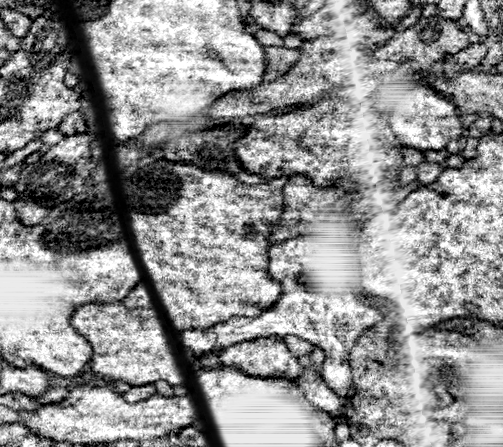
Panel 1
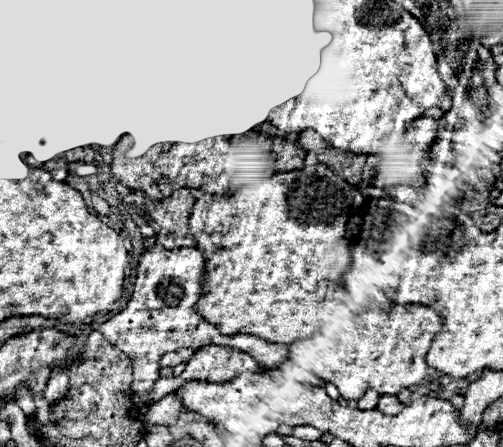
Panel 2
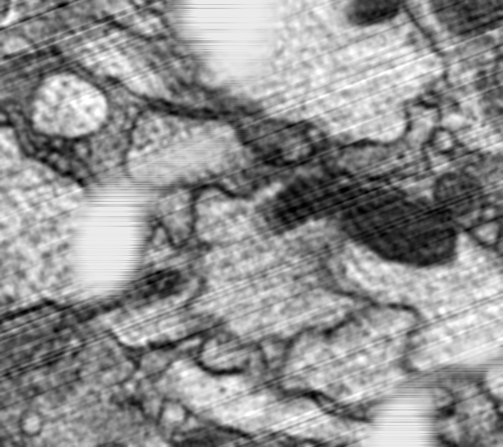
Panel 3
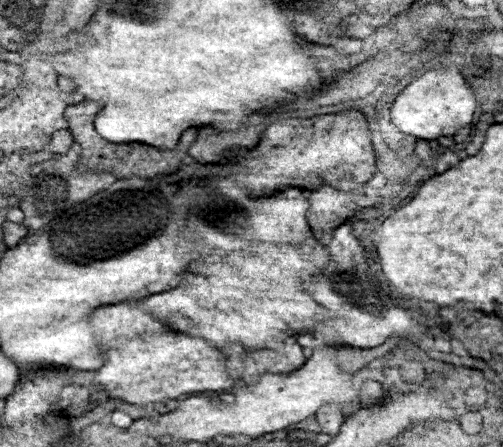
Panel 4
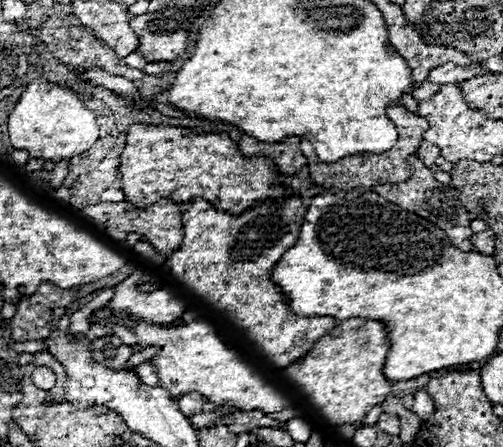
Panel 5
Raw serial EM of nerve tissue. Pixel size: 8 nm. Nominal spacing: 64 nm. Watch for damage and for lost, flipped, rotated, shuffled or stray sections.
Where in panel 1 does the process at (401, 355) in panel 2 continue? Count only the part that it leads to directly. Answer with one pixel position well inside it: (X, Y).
(134, 346)

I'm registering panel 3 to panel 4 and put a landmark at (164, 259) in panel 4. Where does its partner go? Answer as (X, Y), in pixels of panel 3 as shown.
(338, 259)

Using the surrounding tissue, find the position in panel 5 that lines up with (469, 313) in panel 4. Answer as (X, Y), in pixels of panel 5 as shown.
(47, 296)

